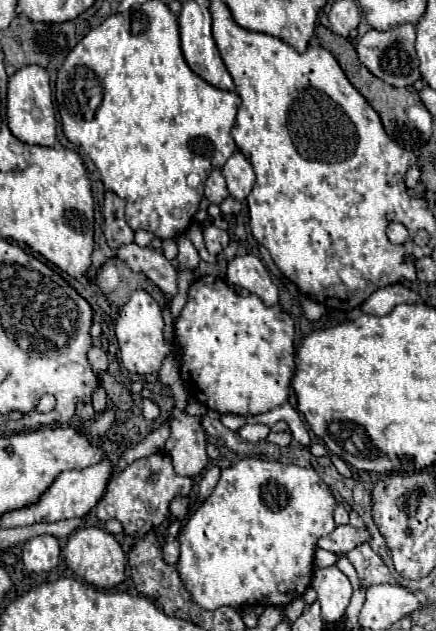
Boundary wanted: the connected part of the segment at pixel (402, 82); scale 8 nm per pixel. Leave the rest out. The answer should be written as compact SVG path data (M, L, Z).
M403 23L387 31L367 31L363 37L355 41L355 51L359 61L379 79L393 87L407 87L413 85L419 75L419 61L415 55L415 25Z

